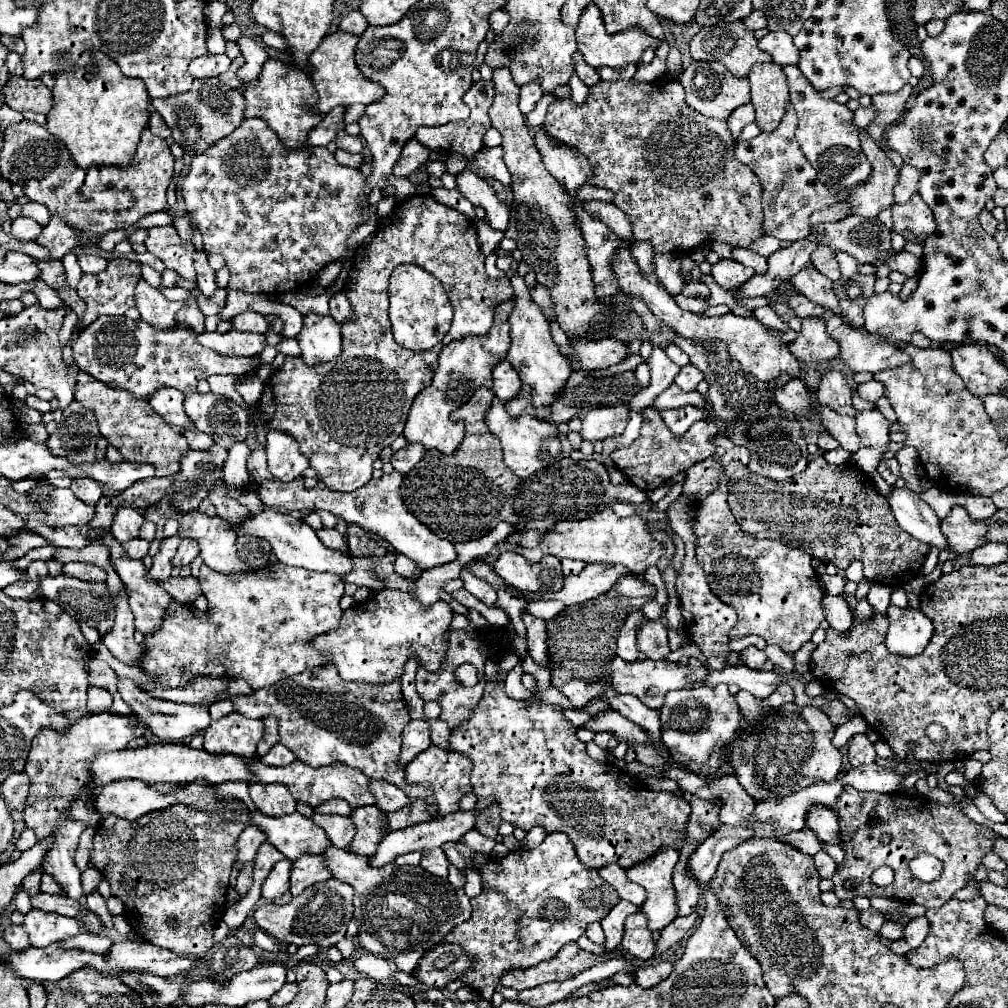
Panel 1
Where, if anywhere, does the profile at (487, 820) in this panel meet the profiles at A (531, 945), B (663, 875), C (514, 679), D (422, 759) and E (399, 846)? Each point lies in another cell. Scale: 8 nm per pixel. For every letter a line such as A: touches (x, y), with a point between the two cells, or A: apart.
A: apart
B: apart
C: apart
D: apart
E: touches (476, 819)

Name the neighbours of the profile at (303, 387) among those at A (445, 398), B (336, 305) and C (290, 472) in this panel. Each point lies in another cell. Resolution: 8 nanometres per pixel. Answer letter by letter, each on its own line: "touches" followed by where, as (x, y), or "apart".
A: touches (440, 351)
B: touches (349, 306)
C: touches (293, 441)

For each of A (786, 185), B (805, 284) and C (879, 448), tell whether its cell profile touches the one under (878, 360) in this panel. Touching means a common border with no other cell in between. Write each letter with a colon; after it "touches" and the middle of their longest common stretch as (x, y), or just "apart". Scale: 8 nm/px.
A: apart
B: touches (835, 313)
C: apart

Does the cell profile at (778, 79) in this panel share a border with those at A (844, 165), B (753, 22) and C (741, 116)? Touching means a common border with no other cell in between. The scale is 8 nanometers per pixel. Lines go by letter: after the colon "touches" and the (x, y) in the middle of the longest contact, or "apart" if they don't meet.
A: touches (786, 82)
B: apart
C: touches (754, 110)

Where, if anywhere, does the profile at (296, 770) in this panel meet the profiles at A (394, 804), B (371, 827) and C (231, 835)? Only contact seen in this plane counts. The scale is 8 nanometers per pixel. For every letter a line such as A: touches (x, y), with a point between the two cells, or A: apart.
A: touches (372, 792)
B: touches (365, 805)
C: apart

